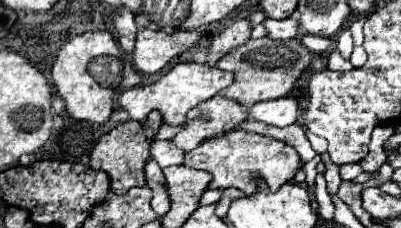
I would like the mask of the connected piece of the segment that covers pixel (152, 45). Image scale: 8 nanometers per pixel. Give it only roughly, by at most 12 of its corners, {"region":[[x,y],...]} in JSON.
{"region":[[137,31],[131,61],[157,73],[201,41],[199,31]]}

